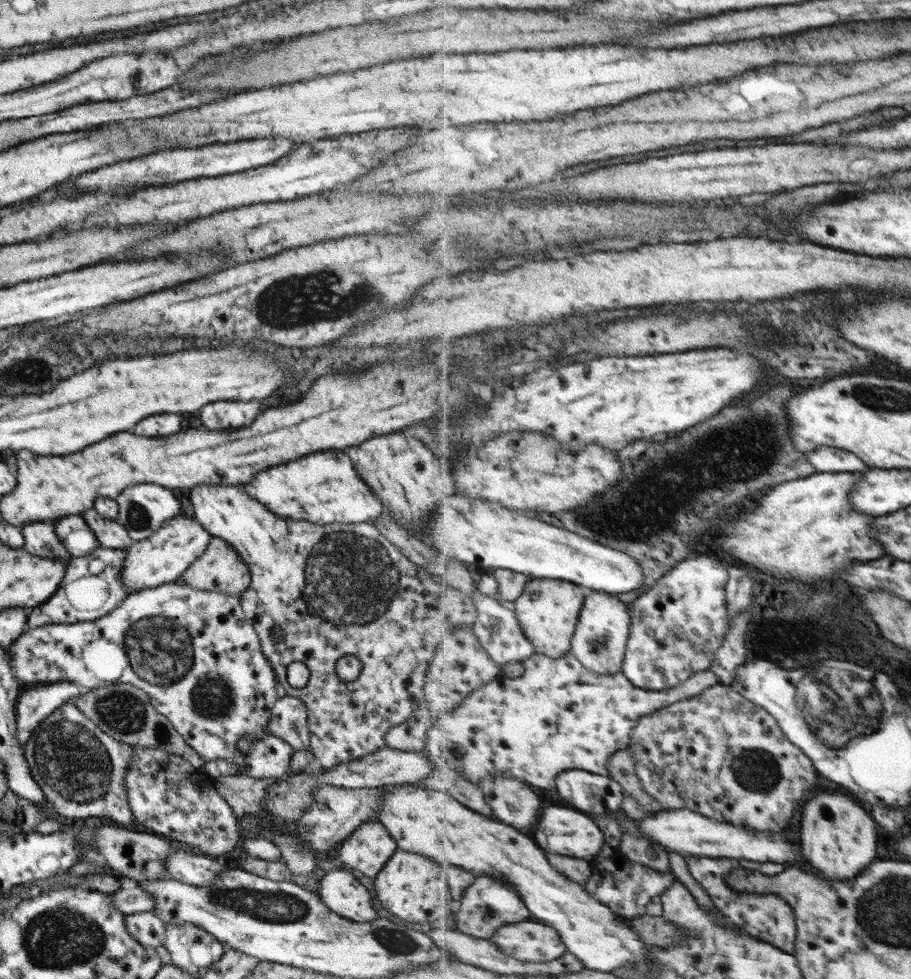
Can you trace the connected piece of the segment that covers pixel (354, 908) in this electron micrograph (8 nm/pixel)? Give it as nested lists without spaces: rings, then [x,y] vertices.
[[[341,868],[332,869],[319,878],[317,894],[331,912],[352,922],[369,923],[378,918],[367,890]]]

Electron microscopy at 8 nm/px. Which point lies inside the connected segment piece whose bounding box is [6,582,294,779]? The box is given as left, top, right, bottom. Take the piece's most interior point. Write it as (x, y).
(191, 651)

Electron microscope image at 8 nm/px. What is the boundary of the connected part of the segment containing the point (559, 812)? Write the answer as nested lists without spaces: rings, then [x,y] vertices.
[[[553,805],[545,808],[541,816],[543,818],[539,820],[539,826],[537,826],[537,832],[535,832],[535,840],[547,852],[557,852],[557,854],[575,856],[575,858],[587,858],[587,856],[595,856],[595,854],[601,852],[601,848],[605,844],[605,834],[583,812],[571,810],[569,805]]]

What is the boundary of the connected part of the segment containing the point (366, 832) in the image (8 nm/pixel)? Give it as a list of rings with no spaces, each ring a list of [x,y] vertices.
[[[377,820],[360,824],[339,846],[339,860],[349,868],[373,879],[397,851],[385,827]]]

